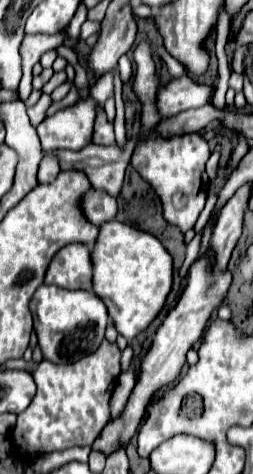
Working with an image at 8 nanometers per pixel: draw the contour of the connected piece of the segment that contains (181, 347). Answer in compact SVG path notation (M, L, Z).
M202 257L200 261L192 263L190 271L188 271L188 277L186 277L186 289L178 301L178 305L168 313L168 317L164 319L164 323L160 325L160 329L156 331L154 335L154 341L152 341L152 347L150 351L144 355L142 359L142 367L140 367L140 379L126 403L126 409L122 411L122 415L114 421L110 421L102 433L96 437L94 441L94 449L98 451L104 451L106 455L110 455L116 447L120 445L126 445L130 441L130 437L136 435L136 429L144 417L144 409L146 409L146 403L156 395L158 389L162 387L168 387L176 381L176 377L180 375L180 371L184 369L186 365L186 353L188 349L192 347L198 347L202 335L204 335L204 329L206 329L206 323L210 319L210 315L218 309L218 305L224 301L226 293L228 293L228 287L232 283L232 275L230 271L224 271L224 273L218 273L218 271L212 271L212 257Z

